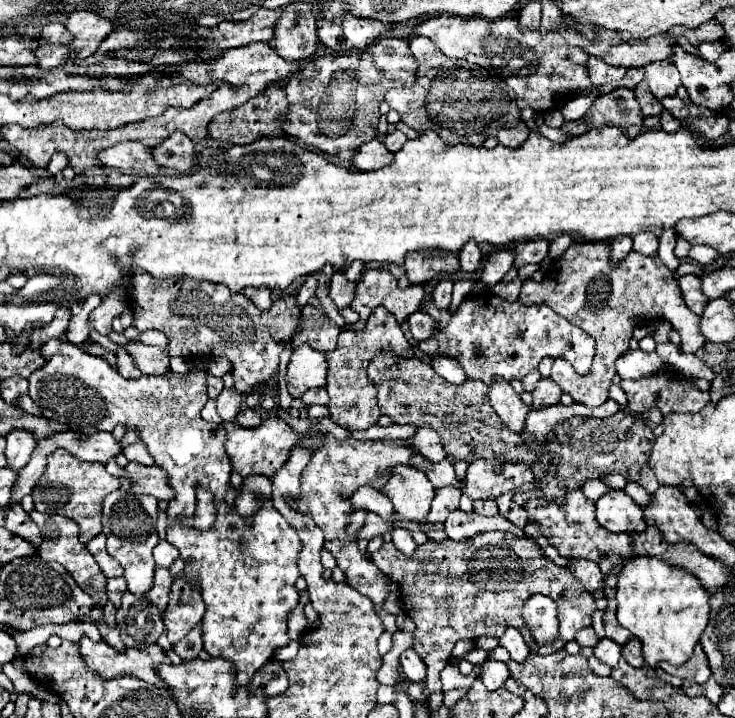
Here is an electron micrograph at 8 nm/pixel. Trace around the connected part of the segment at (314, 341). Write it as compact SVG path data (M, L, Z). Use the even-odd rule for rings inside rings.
M312 298L308 306L302 308L302 330L296 334L296 338L292 338L292 346L296 348L300 344L308 344L314 350L328 352L336 348L338 334L340 328L324 314L320 300Z

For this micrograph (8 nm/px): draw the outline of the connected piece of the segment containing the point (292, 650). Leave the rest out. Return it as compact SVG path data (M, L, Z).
M292 640L288 646L284 646L284 648L280 648L280 650L276 650L276 660L280 660L280 662L286 662L286 660L292 660L292 658L296 658L296 654L298 654L298 642L296 640Z

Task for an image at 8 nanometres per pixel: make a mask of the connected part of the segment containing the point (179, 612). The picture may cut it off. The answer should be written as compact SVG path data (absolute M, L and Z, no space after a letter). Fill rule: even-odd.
M180 574L170 590L170 602L164 612L164 624L170 644L178 644L192 628L196 628L204 616L204 602L196 588L186 584Z

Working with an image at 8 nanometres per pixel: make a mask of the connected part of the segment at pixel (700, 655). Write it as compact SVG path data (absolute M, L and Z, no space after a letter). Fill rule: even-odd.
M696 644L693 650L692 658L682 664L682 666L672 666L668 662L660 662L658 664L664 672L678 676L682 680L694 680L694 682L706 682L711 676L711 670L708 663L708 658L704 653L701 644Z

